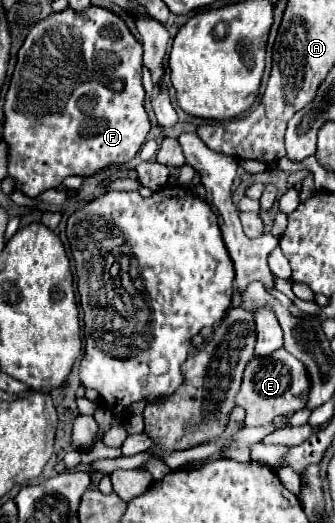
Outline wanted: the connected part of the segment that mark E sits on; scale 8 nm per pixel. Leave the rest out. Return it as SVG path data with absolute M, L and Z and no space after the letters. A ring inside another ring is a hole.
M285 348L277 350L277 354L271 354L269 358L253 358L243 374L243 384L237 394L237 406L245 408L247 426L265 426L275 416L291 414L307 404L311 392L311 376L307 366L291 356Z

